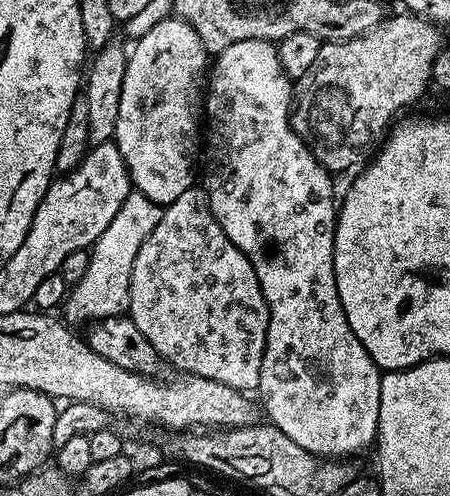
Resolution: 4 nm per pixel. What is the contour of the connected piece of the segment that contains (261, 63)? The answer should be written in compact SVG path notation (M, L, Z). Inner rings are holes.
M242 40L233 42L223 52L214 57L213 67L209 72L209 91L205 96L205 135L201 140L201 181L211 203L211 212L217 218L221 230L249 258L253 270L257 274L257 282L263 291L267 303L267 313L270 314L267 327L267 341L261 358L261 378L257 389L261 408L267 411L266 419L274 424L281 434L293 438L301 450L309 450L309 454L320 458L355 458L362 448L376 443L379 430L379 411L381 410L381 370L369 358L369 350L361 346L357 334L349 326L345 318L345 310L341 306L341 298L337 294L335 281L335 222L337 219L337 196L331 185L332 173L322 168L307 141L302 140L291 128L291 109L293 107L293 81L283 73L283 63L279 61L278 47L270 40Z

